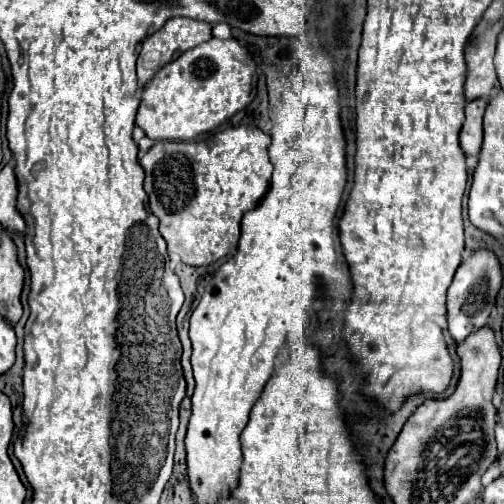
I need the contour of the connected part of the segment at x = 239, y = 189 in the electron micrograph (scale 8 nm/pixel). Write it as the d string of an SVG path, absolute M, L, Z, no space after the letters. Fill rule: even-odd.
M230 126L222 131L208 136L208 138L202 138L202 140L192 140L192 142L156 142L140 160L144 172L146 172L146 180L144 180L144 190L150 198L150 210L152 214L160 220L160 234L164 236L166 244L168 244L168 252L176 252L184 264L188 266L208 266L232 252L236 252L238 248L238 240L240 240L240 222L242 222L242 216L246 210L254 208L262 196L266 194L268 190L268 184L270 184L270 176L272 176L272 164L268 160L268 146L270 146L270 136L264 134L262 130L254 126Z

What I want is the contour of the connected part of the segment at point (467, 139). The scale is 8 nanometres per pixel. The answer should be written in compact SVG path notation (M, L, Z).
M472 100L472 104L466 104L466 122L460 132L460 144L466 156L478 154L482 146L482 116L486 110L486 100Z

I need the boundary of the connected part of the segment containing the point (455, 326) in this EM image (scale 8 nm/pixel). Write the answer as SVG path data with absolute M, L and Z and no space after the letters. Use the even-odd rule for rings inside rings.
M476 250L466 262L460 264L452 286L448 288L448 332L458 344L488 322L500 282L500 264L490 250Z

